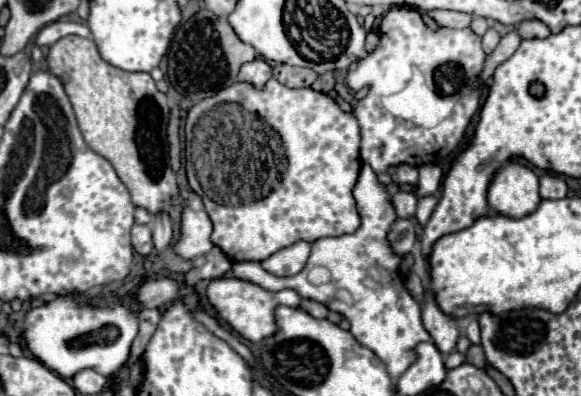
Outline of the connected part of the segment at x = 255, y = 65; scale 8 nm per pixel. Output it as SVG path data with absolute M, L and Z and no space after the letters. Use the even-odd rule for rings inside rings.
M261 58L243 64L241 72L239 72L239 80L247 82L247 84L251 84L255 88L263 88L271 76L273 76L273 68Z

